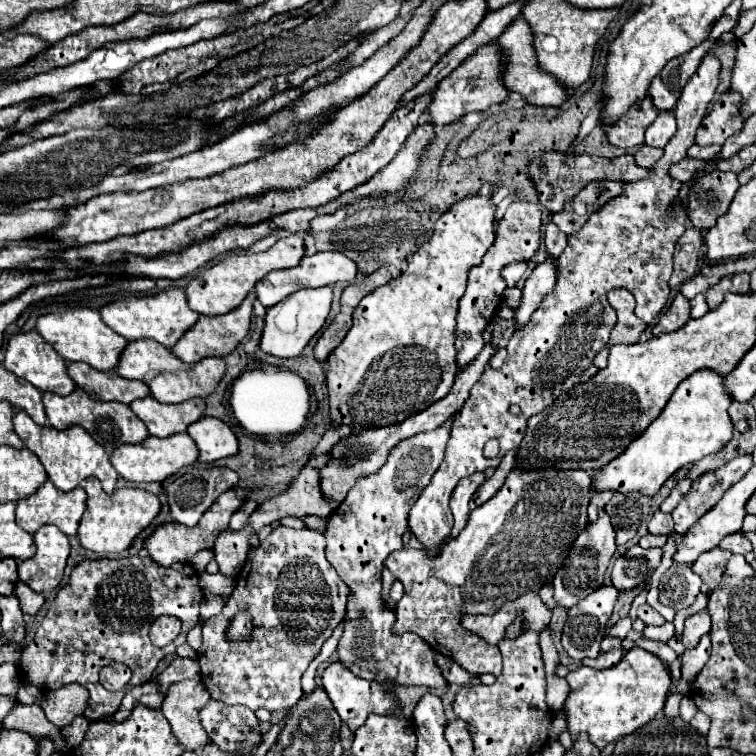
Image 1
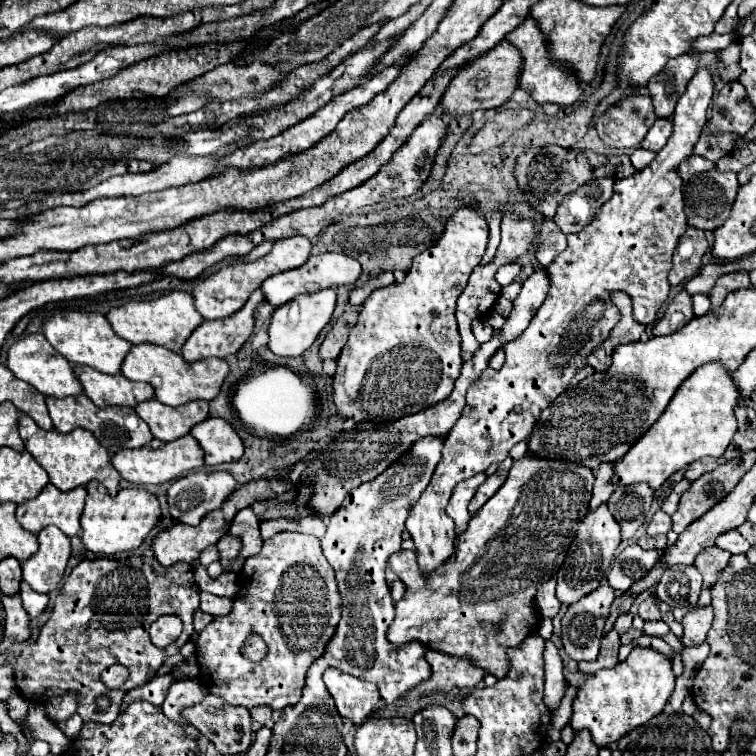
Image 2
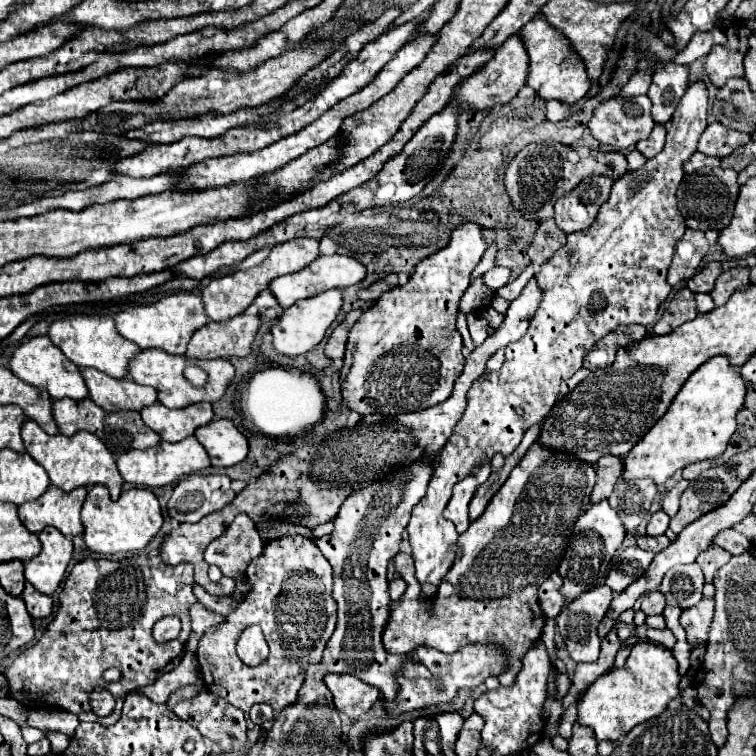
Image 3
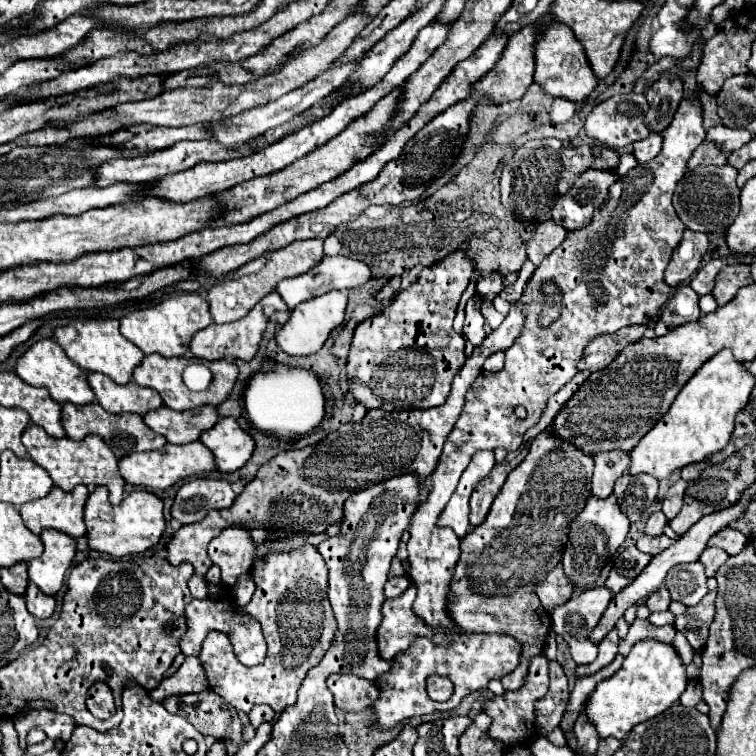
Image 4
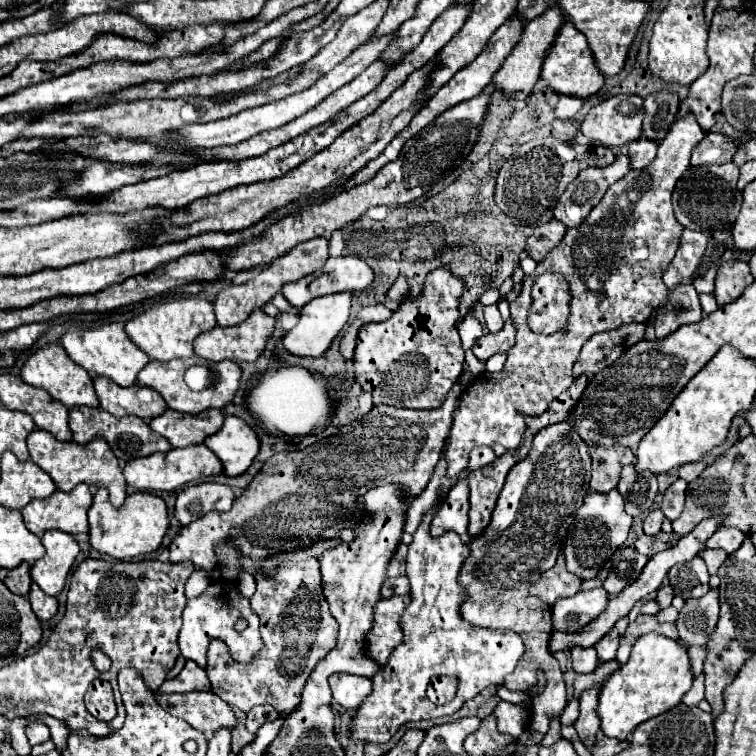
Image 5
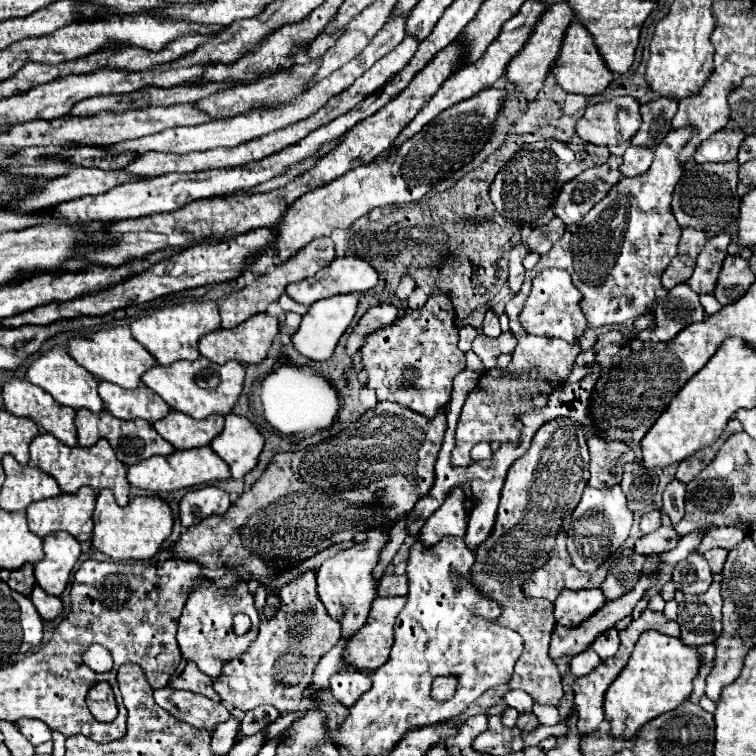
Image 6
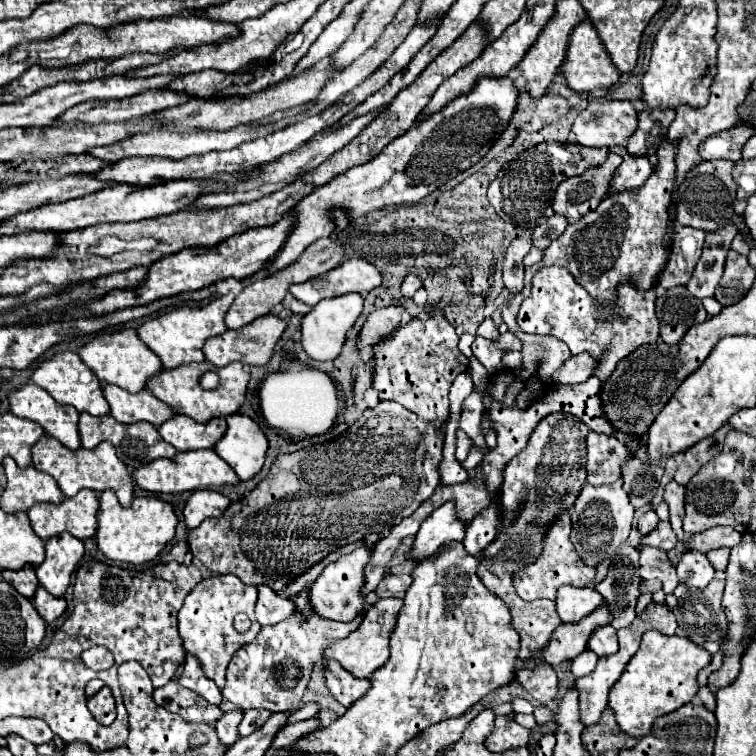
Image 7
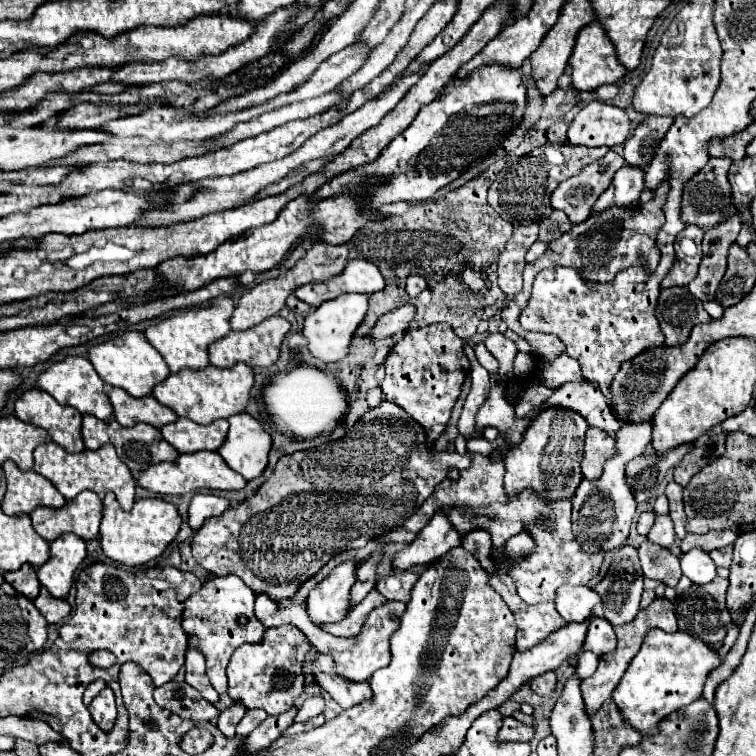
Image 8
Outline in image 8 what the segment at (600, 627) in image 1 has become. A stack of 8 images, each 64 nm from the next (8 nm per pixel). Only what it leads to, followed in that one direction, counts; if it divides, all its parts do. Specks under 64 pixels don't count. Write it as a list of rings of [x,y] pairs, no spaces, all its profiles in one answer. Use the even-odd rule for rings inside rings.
[[[564,584],[556,592],[556,610],[566,622],[583,622],[592,614],[600,596],[588,586]],[[582,652],[576,672],[580,672],[582,678],[588,678],[588,676],[592,676],[596,672],[596,668],[598,668],[598,656],[592,654],[592,652]]]

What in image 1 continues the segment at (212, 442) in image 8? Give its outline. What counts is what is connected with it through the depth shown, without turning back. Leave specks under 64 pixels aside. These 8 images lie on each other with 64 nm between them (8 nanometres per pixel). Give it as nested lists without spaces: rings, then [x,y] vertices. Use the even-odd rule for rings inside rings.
[[[148,396],[144,400],[134,400],[130,408],[148,426],[150,436],[166,438],[178,432],[186,432],[192,422],[204,416],[206,404],[202,398],[186,400],[184,404],[162,404]]]

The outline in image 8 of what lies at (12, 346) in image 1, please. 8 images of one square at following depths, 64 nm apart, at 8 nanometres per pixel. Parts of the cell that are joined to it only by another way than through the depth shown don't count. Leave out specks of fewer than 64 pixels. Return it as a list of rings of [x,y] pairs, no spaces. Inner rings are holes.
[[[68,356],[64,362],[56,362],[44,374],[40,374],[38,382],[40,382],[40,388],[46,390],[48,394],[52,394],[60,404],[68,406],[72,402],[70,406],[78,408],[82,414],[92,414],[100,420],[108,420],[114,414],[114,408],[106,394],[106,386],[100,380],[100,376],[96,374],[96,370],[92,368],[90,360],[86,360],[86,358]],[[74,402],[78,402],[78,404],[74,404]]]

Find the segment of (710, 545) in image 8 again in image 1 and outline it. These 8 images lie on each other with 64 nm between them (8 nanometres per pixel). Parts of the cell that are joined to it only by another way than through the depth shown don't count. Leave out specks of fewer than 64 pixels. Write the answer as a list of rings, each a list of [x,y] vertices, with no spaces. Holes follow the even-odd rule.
[[[734,532],[734,534],[724,536],[718,546],[722,550],[730,550],[732,554],[748,554],[748,552],[752,552],[752,544],[742,532]]]

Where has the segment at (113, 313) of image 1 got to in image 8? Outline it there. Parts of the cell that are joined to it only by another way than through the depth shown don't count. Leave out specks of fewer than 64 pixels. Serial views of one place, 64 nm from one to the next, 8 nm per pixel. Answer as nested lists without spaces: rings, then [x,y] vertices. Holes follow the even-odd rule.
[[[218,298],[216,304],[208,304],[204,308],[190,308],[166,318],[154,326],[150,326],[144,334],[148,342],[164,356],[170,370],[178,374],[184,368],[202,370],[208,366],[208,346],[220,338],[224,338],[230,328],[230,318],[236,308],[236,300],[232,298]]]

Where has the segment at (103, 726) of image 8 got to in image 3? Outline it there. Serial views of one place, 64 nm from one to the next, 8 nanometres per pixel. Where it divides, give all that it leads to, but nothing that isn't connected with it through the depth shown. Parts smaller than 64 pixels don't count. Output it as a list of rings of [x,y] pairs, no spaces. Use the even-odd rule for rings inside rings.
[[[94,688],[90,692],[90,708],[96,716],[108,716],[114,710],[114,696],[106,688]]]

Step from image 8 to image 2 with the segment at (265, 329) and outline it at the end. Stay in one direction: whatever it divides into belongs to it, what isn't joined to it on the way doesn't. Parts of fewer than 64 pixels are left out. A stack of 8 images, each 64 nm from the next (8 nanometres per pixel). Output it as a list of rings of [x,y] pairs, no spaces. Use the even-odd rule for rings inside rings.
[[[256,290],[248,304],[244,304],[244,308],[224,320],[204,320],[200,324],[200,328],[196,328],[196,332],[192,332],[192,336],[186,340],[184,348],[182,348],[182,358],[186,362],[196,362],[202,358],[210,358],[210,356],[218,356],[218,358],[226,358],[230,354],[238,354],[240,348],[246,344],[246,340],[250,338],[252,330],[254,330],[254,310],[258,304],[262,304],[266,300],[262,290]]]

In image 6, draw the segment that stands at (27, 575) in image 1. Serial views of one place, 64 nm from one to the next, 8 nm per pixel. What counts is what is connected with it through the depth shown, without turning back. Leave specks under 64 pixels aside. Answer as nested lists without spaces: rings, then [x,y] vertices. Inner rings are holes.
[[[54,532],[44,538],[46,558],[34,564],[36,584],[52,594],[60,596],[70,580],[70,572],[80,558],[80,542],[68,532]]]

